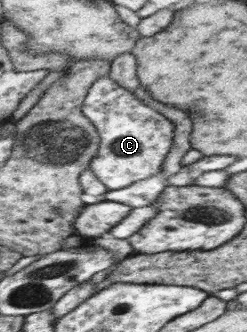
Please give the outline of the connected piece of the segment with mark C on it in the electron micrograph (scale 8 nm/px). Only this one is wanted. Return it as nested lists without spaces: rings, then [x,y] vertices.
[[[108,76],[99,78],[96,84],[93,84],[82,110],[100,134],[100,148],[92,158],[89,170],[108,190],[124,189],[135,182],[160,177],[165,157],[173,145],[175,124],[171,120],[142,103],[130,90]]]

